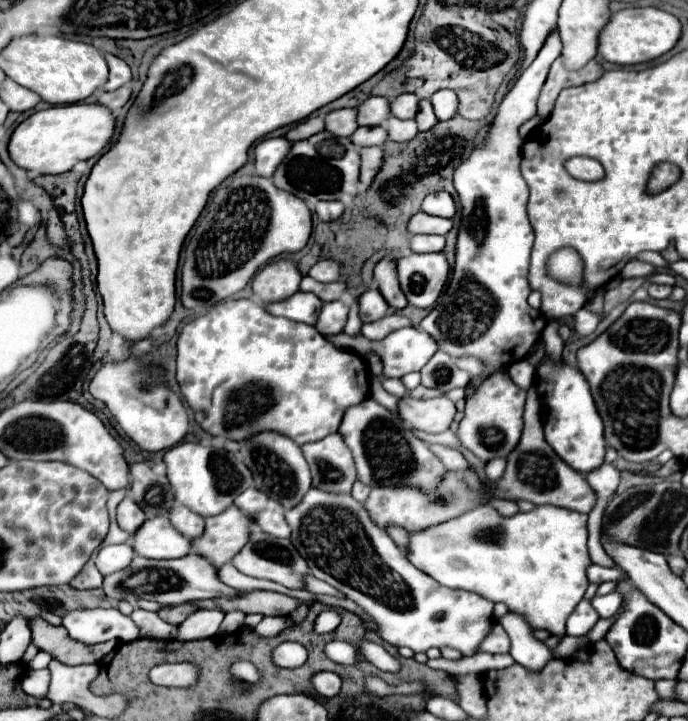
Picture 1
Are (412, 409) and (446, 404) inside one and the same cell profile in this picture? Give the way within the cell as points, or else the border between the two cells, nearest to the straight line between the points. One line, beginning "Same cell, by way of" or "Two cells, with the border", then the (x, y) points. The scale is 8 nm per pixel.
Same cell, by way of (431, 410)

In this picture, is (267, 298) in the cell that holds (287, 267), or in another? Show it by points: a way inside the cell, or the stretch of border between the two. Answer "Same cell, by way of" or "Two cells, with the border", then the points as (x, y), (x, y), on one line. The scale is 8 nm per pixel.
Same cell, by way of (266, 291)

